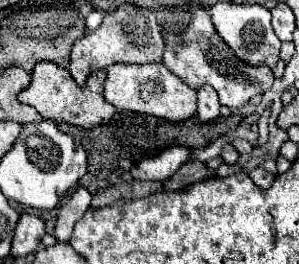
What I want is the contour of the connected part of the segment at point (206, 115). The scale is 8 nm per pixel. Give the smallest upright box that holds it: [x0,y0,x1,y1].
[198,87,220,121]

